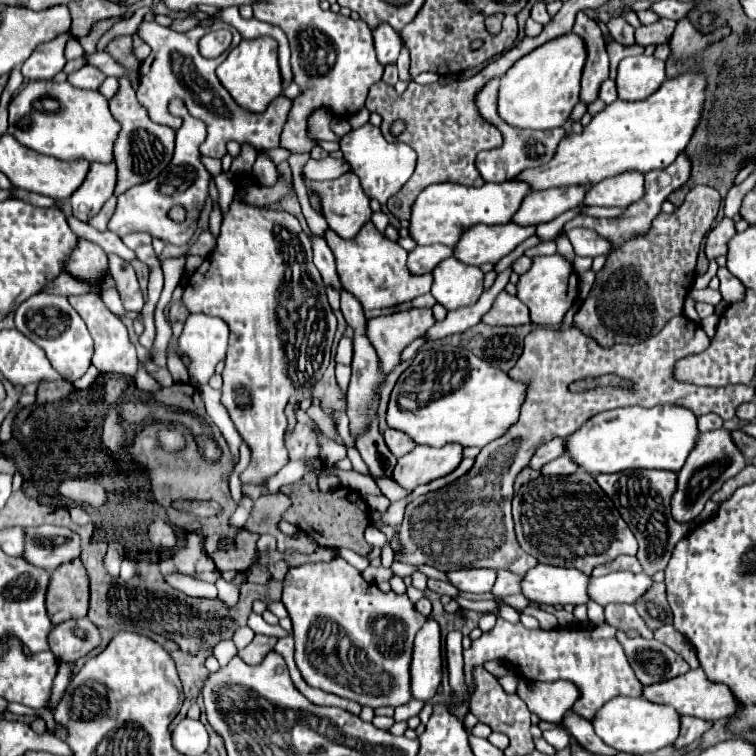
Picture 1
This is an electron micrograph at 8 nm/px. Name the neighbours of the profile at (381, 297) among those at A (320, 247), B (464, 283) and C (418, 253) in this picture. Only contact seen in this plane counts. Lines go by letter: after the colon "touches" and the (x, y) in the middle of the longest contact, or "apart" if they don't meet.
A: touches (334, 261)
B: touches (432, 282)
C: touches (412, 273)

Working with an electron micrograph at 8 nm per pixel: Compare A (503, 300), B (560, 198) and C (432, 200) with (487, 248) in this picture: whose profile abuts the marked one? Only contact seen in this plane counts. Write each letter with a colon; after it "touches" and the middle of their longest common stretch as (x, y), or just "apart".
A: apart
B: touches (522, 225)
C: touches (479, 223)

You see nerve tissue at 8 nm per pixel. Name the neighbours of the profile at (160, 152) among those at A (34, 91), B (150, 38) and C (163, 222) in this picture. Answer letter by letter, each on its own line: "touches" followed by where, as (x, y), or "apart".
A: touches (119, 130)
B: touches (149, 116)
C: touches (158, 173)

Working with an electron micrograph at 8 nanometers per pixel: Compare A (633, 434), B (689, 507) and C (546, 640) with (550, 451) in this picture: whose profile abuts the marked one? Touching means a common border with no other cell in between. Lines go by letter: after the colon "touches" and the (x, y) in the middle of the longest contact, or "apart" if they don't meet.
A: touches (564, 446)
B: apart
C: apart

